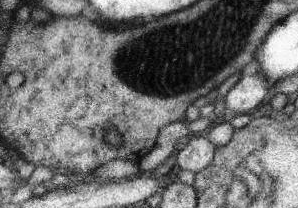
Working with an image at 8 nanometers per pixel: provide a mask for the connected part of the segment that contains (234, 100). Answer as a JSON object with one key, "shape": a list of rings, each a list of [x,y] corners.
{"shape":[[[261,72],[257,75],[249,75],[243,81],[238,82],[235,89],[227,95],[227,107],[237,111],[238,114],[248,114],[249,111],[257,109],[271,93],[273,82]]]}

